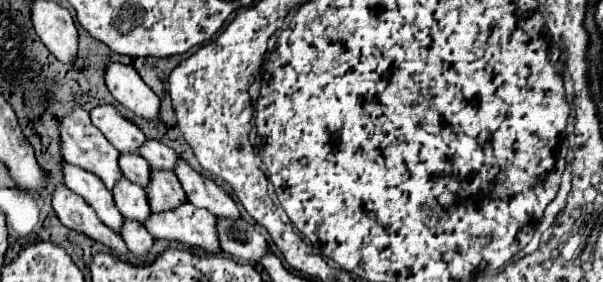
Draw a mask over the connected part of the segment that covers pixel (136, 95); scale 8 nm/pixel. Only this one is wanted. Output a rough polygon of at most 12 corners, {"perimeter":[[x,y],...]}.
{"perimeter":[[106,63],[104,81],[134,115],[154,119],[160,99],[132,65]]}

